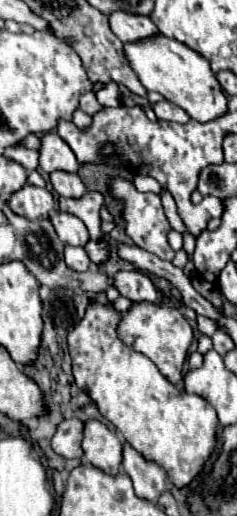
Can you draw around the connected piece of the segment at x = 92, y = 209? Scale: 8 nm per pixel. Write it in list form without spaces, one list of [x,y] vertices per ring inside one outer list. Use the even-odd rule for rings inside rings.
[[[90,190],[80,200],[66,200],[66,198],[59,197],[60,208],[64,212],[78,216],[86,224],[92,240],[102,238],[102,234],[100,234],[100,208],[102,208],[102,204],[104,204],[104,196],[96,190]]]

